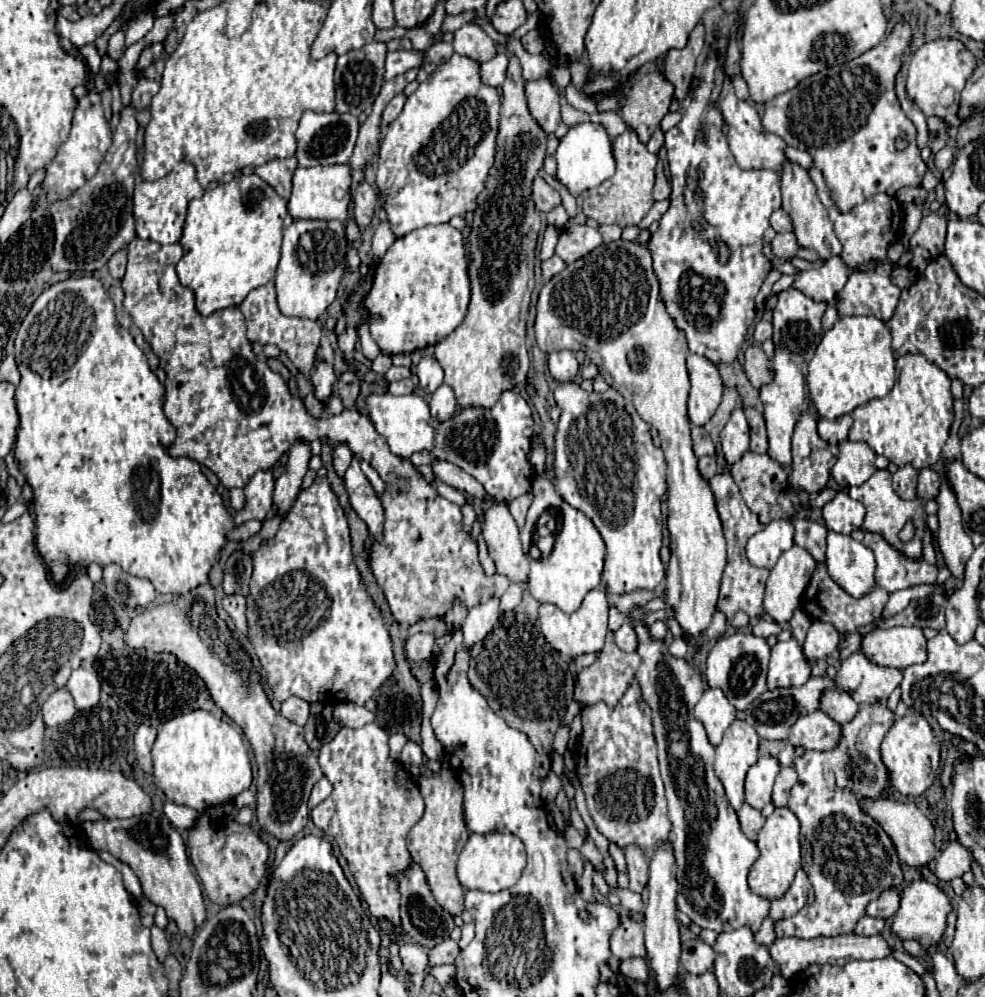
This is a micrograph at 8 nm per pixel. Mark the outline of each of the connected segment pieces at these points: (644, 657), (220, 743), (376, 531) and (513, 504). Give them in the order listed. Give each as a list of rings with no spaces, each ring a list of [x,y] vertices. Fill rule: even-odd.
[[[635,606],[627,618],[639,640],[637,654],[641,656],[641,666],[637,668],[635,682],[641,688],[643,702],[651,708],[661,778],[667,790],[669,820],[673,824],[673,854],[679,882],[677,908],[701,928],[729,932],[747,924],[757,932],[769,914],[771,902],[749,890],[747,874],[759,858],[759,848],[739,828],[737,814],[729,806],[723,784],[713,770],[715,746],[693,714],[693,706],[701,698],[705,684],[691,660],[673,658],[665,642],[649,634],[643,606]]]
[[[193,710],[189,714],[175,716],[173,720],[167,720],[163,724],[163,728],[159,730],[157,740],[153,744],[153,776],[155,776],[157,788],[161,788],[169,800],[173,800],[175,804],[189,806],[193,810],[205,810],[209,806],[229,802],[237,794],[247,790],[253,780],[249,752],[243,744],[241,732],[235,730],[225,720],[215,718],[213,714],[209,714],[205,710]]]
[[[355,456],[351,466],[347,468],[347,472],[343,476],[345,488],[347,488],[353,510],[359,514],[359,518],[365,520],[373,538],[381,538],[381,530],[385,524],[385,512],[383,512],[379,496],[375,494],[371,482],[363,474],[359,462],[361,462],[361,458]]]
[[[527,492],[527,494],[523,494],[523,496],[519,496],[519,498],[515,498],[515,500],[511,500],[511,502],[508,503],[511,516],[515,518],[517,526],[525,524],[525,516],[527,516],[529,506],[531,506],[531,498],[533,498],[531,492]]]

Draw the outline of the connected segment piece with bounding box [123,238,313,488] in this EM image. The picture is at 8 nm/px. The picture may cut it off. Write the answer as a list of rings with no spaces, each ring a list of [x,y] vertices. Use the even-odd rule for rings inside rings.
[[[135,238],[129,244],[129,262],[123,276],[125,310],[131,314],[135,326],[143,332],[153,352],[161,360],[161,368],[167,374],[165,380],[165,416],[175,426],[177,438],[165,448],[169,456],[187,456],[207,466],[217,474],[225,488],[243,488],[257,470],[269,470],[273,464],[289,452],[293,442],[313,442],[305,438],[305,404],[299,396],[291,396],[287,384],[277,372],[271,372],[265,358],[259,358],[251,350],[251,342],[245,336],[243,314],[237,306],[217,310],[203,317],[195,308],[195,294],[183,288],[175,274],[175,264],[183,256],[181,244],[157,244],[153,240]]]

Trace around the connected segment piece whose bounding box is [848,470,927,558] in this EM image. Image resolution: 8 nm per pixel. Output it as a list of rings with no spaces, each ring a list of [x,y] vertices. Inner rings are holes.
[[[877,470],[863,486],[851,487],[848,490],[848,494],[851,498],[857,499],[867,508],[867,516],[865,516],[865,522],[863,522],[863,530],[867,532],[877,532],[881,534],[893,548],[897,548],[899,552],[903,552],[905,556],[909,558],[921,558],[921,534],[925,530],[925,512],[923,512],[923,502],[917,498],[917,500],[903,500],[895,494],[893,486],[891,486],[891,472],[889,470]],[[907,522],[913,522],[915,526],[915,536],[913,540],[909,542],[903,542],[899,538],[899,532],[903,530],[903,526]]]

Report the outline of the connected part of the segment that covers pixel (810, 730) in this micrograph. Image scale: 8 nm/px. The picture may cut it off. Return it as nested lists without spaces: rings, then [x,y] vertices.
[[[825,712],[803,714],[789,730],[789,744],[805,750],[831,750],[839,738],[841,726]]]

